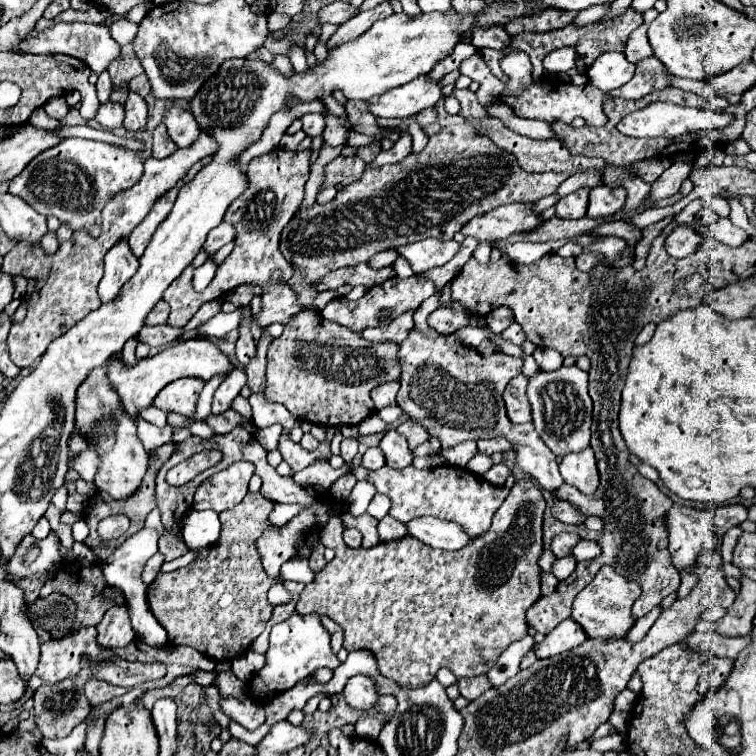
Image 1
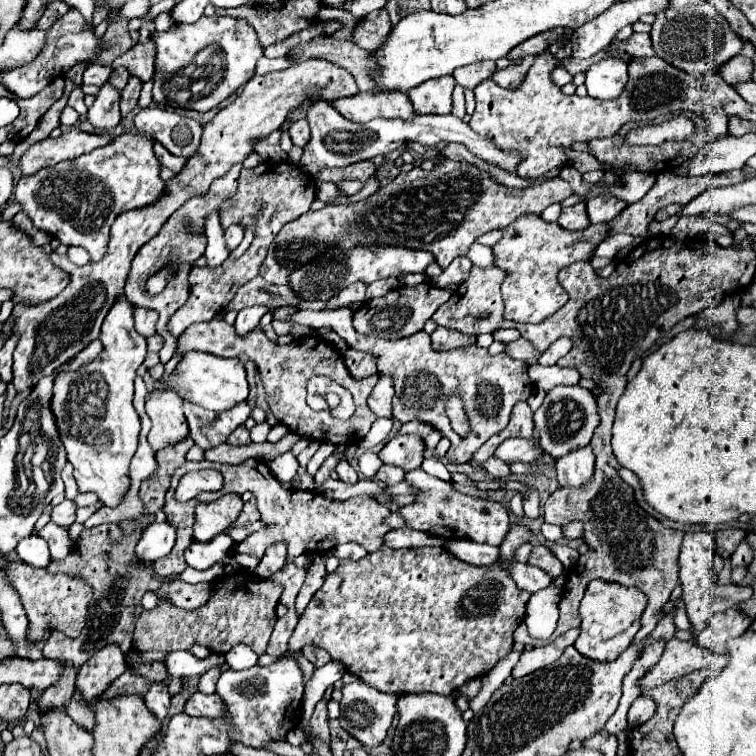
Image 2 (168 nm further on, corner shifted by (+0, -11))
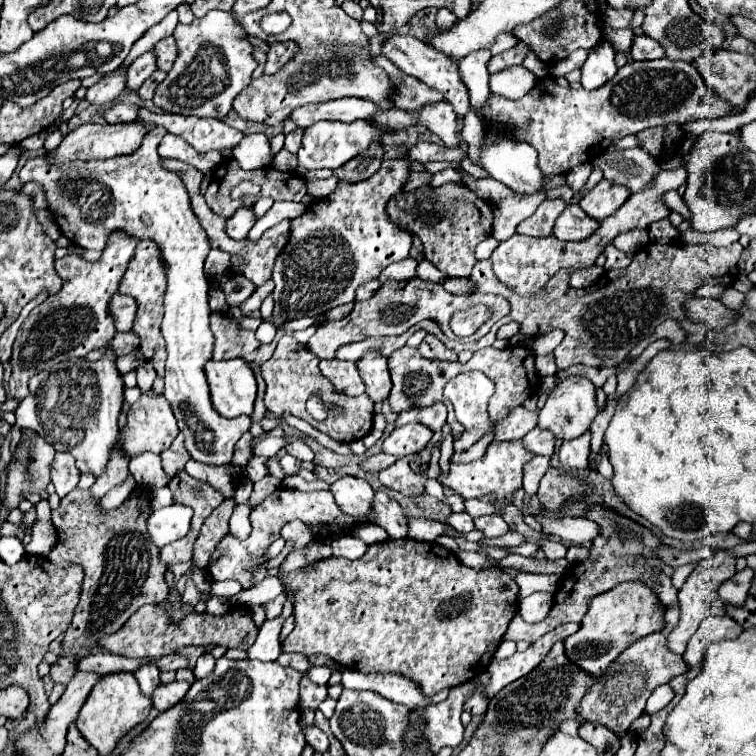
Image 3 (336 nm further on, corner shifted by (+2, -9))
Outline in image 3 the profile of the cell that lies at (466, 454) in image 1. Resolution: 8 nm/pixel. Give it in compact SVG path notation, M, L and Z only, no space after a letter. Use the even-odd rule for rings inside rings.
M516 407L510 411L510 415L496 425L496 437L494 441L518 441L522 439L530 429L536 427L536 413L530 413L524 407Z

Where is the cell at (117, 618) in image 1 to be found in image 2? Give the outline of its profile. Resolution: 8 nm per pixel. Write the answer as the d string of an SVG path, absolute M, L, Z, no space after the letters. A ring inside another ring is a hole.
M104 647L94 655L94 659L88 659L82 665L82 671L76 675L76 689L80 691L82 699L86 703L94 701L98 695L102 695L108 685L120 677L126 671L126 657L118 647Z

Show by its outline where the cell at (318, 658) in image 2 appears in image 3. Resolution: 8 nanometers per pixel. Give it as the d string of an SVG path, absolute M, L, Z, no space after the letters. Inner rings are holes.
M280 653L280 657L276 659L280 665L284 667L292 667L292 669L300 669L302 673L310 669L308 665L308 657L304 653Z

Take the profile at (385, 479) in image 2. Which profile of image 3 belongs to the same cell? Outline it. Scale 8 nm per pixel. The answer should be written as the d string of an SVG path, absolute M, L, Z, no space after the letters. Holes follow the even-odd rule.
M400 459L394 465L390 465L388 469L380 471L380 483L390 489L402 491L404 495L418 495L424 489L426 477L420 475L418 471L414 471L410 467L408 459Z

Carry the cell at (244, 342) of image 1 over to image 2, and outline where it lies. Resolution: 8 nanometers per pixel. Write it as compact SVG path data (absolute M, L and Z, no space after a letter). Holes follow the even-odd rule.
M254 305L254 307L246 307L238 313L238 319L234 323L238 335L246 335L250 331L254 331L254 327L260 323L260 319L270 311L268 305Z

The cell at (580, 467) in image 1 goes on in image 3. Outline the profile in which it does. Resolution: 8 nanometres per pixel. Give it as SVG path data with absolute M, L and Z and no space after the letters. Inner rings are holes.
M590 433L576 437L572 441L564 441L558 451L560 467L566 471L582 471L588 467L588 453L590 453Z

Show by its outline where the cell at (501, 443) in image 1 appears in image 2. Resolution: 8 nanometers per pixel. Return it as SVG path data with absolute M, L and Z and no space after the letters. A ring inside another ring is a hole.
M506 439L494 453L498 459L506 461L506 463L530 463L530 461L538 461L544 451L536 445L534 439Z

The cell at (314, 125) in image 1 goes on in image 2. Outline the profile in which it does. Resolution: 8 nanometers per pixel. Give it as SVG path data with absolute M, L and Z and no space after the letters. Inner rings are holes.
M300 119L300 121L292 123L288 133L292 137L292 143L298 145L298 147L304 147L310 141L310 129L308 129L308 121L306 119Z

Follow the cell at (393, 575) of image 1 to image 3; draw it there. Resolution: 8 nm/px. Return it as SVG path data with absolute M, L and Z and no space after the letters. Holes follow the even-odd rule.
M408 537L398 539L398 541L390 539L384 543L370 545L368 551L356 561L340 559L340 557L322 559L312 571L292 571L288 577L282 577L282 581L286 583L286 591L292 591L292 589L296 591L296 601L294 601L296 627L284 639L282 651L302 651L306 655L326 655L326 657L332 657L334 661L338 661L342 667L360 671L360 673L396 673L396 675L402 675L402 677L408 677L410 681L414 681L426 697L436 695L444 687L458 687L458 685L474 679L476 675L484 673L508 629L510 619L518 611L518 585L514 583L510 573L502 571L500 567L488 567L488 569L478 569L478 571L470 569L452 551L448 551L436 543L422 543L422 541L414 541Z

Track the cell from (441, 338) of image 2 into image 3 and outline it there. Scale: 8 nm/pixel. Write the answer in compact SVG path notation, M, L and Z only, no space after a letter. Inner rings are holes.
M426 335L426 339L420 343L420 353L422 353L422 357L428 357L428 359L440 359L440 361L456 361L458 357L456 357L456 353L454 351L450 351L450 349L446 349L444 347L444 343L436 337L436 335Z

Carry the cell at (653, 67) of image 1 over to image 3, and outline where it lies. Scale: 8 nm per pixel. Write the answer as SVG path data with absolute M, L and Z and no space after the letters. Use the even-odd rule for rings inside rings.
M662 57L652 61L632 61L624 65L622 69L618 69L612 81L596 91L576 91L570 87L560 87L546 75L544 79L538 79L532 91L518 101L510 101L492 93L488 101L478 109L478 117L482 121L496 121L496 125L508 125L508 129L524 129L522 139L534 145L534 149L538 151L538 165L548 175L568 173L572 167L596 159L600 151L608 149L616 139L634 135L642 129L666 123L714 119L732 115L734 111L734 105L728 105L722 97L712 95L694 63L670 61Z

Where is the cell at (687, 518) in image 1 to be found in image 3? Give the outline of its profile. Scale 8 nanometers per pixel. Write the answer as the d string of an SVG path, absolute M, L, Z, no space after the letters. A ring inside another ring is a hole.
M694 567L686 583L678 591L680 599L680 623L668 635L668 647L674 653L684 653L688 639L698 629L700 621L710 615L722 615L724 603L718 599L718 593L708 585L710 575L704 567Z

